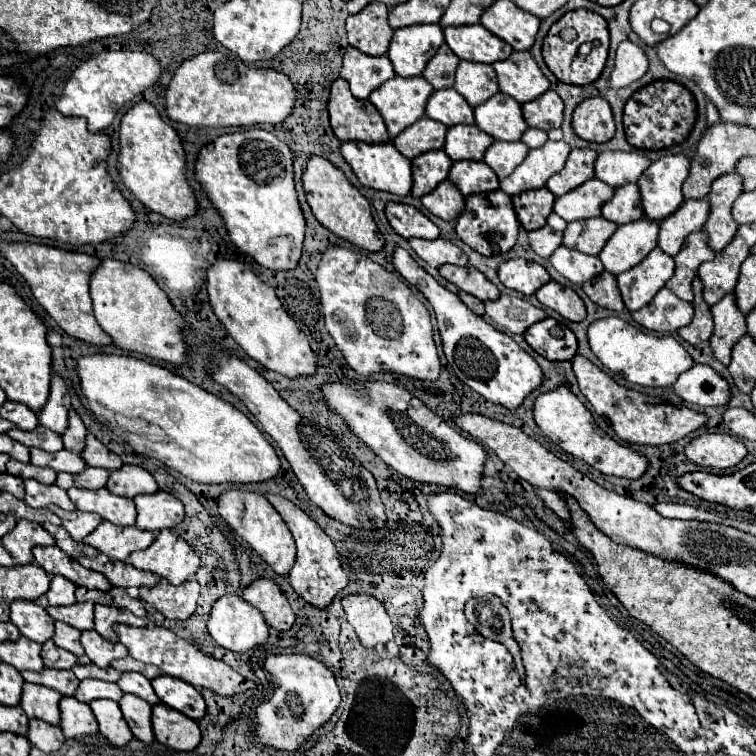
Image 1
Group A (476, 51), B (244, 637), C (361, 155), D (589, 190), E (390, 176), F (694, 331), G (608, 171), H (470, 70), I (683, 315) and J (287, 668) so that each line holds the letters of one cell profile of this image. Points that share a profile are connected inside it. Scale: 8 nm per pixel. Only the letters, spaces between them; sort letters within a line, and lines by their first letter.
A
B
C E
D
F
G
H
I
J

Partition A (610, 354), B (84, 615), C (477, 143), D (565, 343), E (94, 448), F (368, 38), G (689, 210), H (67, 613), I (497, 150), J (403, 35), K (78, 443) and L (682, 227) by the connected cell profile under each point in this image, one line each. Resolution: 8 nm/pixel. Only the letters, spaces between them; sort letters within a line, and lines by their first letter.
A
B H
C
D
E
F
G L
I
J
K

